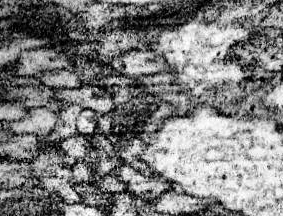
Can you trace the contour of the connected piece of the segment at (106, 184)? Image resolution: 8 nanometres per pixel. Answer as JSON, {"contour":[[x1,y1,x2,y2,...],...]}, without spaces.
{"contour":[[106,175,106,177,100,177,96,181,92,181,92,185,96,185,102,193,120,193,124,189,122,181,118,181,116,177,112,175]]}

